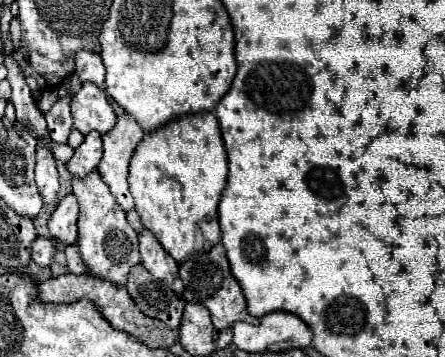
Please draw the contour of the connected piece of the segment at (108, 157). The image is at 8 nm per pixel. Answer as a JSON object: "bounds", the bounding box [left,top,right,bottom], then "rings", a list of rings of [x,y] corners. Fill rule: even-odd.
{"bounds":[98,114,144,212],"rings":[[[130,114],[118,116],[116,126],[102,136],[104,156],[98,164],[98,170],[100,170],[102,180],[110,186],[110,192],[116,198],[116,202],[126,212],[134,208],[134,200],[132,200],[132,194],[128,190],[128,180],[126,180],[128,164],[130,164],[132,152],[136,150],[142,138],[144,138],[144,130]]]}

